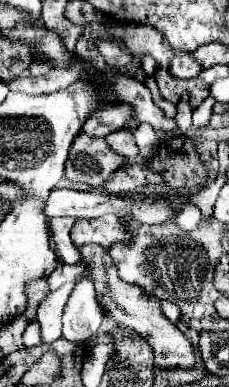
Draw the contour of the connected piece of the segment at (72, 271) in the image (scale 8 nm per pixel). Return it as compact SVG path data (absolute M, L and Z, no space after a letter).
M81 261L75 263L75 265L59 263L53 271L53 275L47 279L47 281L49 281L49 287L51 287L51 289L57 289L57 287L61 287L63 283L75 283L77 277L83 275L83 271L85 271L85 265L81 265Z

